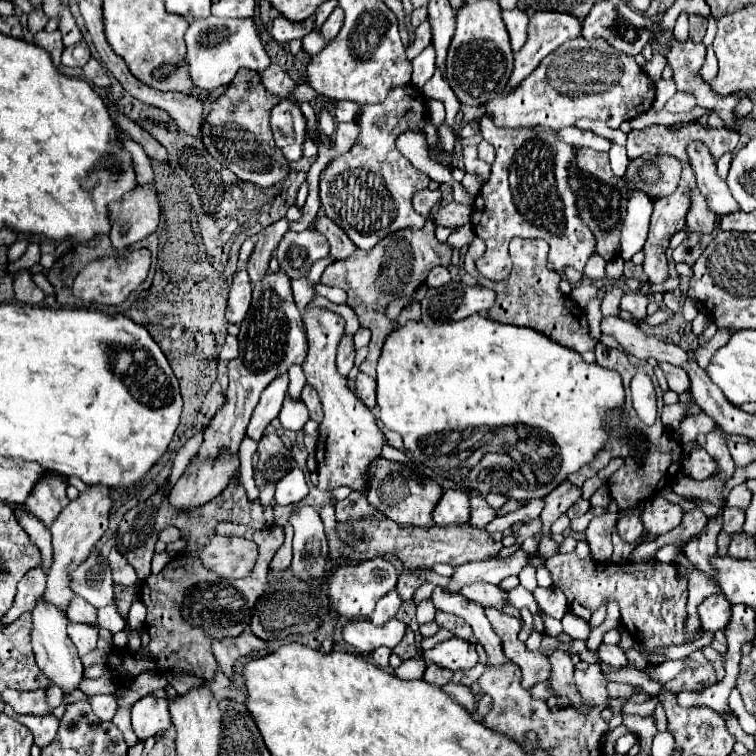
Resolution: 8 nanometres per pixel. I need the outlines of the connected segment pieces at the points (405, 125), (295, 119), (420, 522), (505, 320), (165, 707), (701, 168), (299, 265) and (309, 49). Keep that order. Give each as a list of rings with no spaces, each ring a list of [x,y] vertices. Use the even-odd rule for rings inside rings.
[[[411,82],[391,88],[387,98],[379,104],[359,104],[359,116],[355,122],[359,124],[359,136],[349,152],[333,158],[333,162],[321,172],[319,198],[325,216],[341,226],[357,248],[371,250],[387,234],[401,228],[419,228],[427,222],[421,214],[413,212],[411,198],[417,190],[427,188],[431,178],[417,170],[397,150],[397,136],[409,130],[423,132],[429,150],[437,154],[437,162],[443,166],[451,164],[453,154],[437,148],[437,128],[429,118],[425,96]]]
[[[281,100],[271,110],[271,132],[277,148],[285,154],[289,162],[303,156],[305,142],[305,118],[297,104]]]
[[[379,458],[371,466],[371,482],[369,482],[369,492],[367,500],[373,508],[377,508],[381,514],[385,514],[389,520],[397,522],[399,526],[419,526],[419,528],[431,528],[433,518],[431,512],[437,506],[443,490],[437,482],[433,480],[421,480],[415,476],[407,466],[389,462]]]
[[[513,238],[509,244],[509,255],[513,264],[509,278],[505,278],[503,282],[493,282],[493,280],[485,280],[483,276],[477,276],[481,286],[487,286],[497,292],[497,302],[489,310],[489,318],[501,324],[533,328],[545,334],[547,338],[551,338],[553,342],[575,350],[577,354],[589,352],[595,348],[597,340],[589,336],[585,310],[573,306],[569,296],[563,296],[559,292],[561,276],[547,268],[547,250],[549,246],[543,240]]]
[[[145,696],[131,706],[131,728],[139,740],[151,738],[157,732],[171,728],[169,702],[165,698]]]
[[[697,140],[697,142],[689,142],[685,150],[689,156],[689,164],[693,168],[695,180],[697,180],[697,188],[707,198],[709,208],[721,216],[737,212],[739,206],[737,202],[733,202],[727,182],[719,178],[717,168],[715,168],[715,158],[711,156],[709,148]]]
[[[317,230],[287,232],[277,246],[279,266],[287,272],[291,280],[307,276],[311,264],[319,258],[325,258],[327,254],[329,242]]]
[[[313,30],[313,32],[309,32],[309,34],[303,38],[303,50],[305,50],[307,54],[311,54],[311,56],[319,54],[325,46],[327,46],[327,40],[321,38],[321,32],[319,32],[319,30]]]

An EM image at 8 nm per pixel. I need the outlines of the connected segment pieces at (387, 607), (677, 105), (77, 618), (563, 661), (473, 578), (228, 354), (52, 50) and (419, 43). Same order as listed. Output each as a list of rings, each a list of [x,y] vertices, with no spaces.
[[[391,590],[389,594],[385,594],[385,596],[377,602],[375,612],[371,614],[371,622],[373,622],[373,624],[377,624],[377,626],[385,624],[387,620],[395,618],[395,614],[397,614],[399,606],[401,606],[401,598],[399,598],[399,594],[397,594],[395,590]]]
[[[677,92],[677,94],[665,104],[665,108],[667,108],[669,112],[689,112],[689,110],[695,108],[695,106],[697,106],[695,98],[693,98],[691,94],[685,94],[685,92]]]
[[[75,596],[69,602],[65,616],[69,618],[69,622],[83,622],[83,624],[91,624],[91,626],[97,624],[97,610],[93,606],[89,606],[89,602],[85,602],[79,596]]]
[[[557,650],[549,656],[551,666],[553,666],[553,674],[551,674],[551,686],[555,696],[567,696],[571,700],[571,706],[581,708],[583,706],[583,698],[577,692],[575,680],[573,680],[573,662],[571,656],[563,650]]]
[[[517,550],[515,554],[507,558],[491,558],[483,562],[467,562],[463,566],[457,566],[449,586],[445,588],[447,592],[459,592],[463,586],[475,584],[475,582],[489,582],[489,584],[499,584],[507,576],[517,576],[525,564],[531,564],[533,568],[539,568],[545,564],[545,556],[537,550],[533,556],[529,556],[525,550]]]
[[[227,336],[223,348],[221,348],[221,360],[233,360],[237,358],[237,338],[235,336]]]
[[[55,30],[55,32],[41,32],[41,40],[35,40],[35,44],[43,50],[49,52],[51,60],[55,66],[59,66],[59,60],[61,60],[61,52],[63,52],[63,40],[61,40],[61,32]]]
[[[425,20],[419,28],[417,28],[417,32],[415,32],[415,36],[413,36],[413,40],[409,42],[409,46],[411,48],[407,48],[405,52],[407,52],[407,58],[409,58],[409,62],[427,46],[431,42],[431,26],[429,26],[429,22]]]

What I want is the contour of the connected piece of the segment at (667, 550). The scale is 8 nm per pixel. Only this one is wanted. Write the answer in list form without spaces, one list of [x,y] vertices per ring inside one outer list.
[[[665,545],[657,551],[655,558],[663,563],[675,563],[682,550],[677,545]]]

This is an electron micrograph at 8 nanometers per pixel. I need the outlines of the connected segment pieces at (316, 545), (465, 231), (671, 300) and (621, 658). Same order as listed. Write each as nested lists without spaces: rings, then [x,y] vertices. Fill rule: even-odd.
[[[297,506],[289,516],[289,524],[295,530],[291,562],[293,574],[303,580],[315,576],[321,578],[329,546],[319,514],[311,506]]]
[[[465,224],[463,228],[459,228],[457,232],[453,232],[453,234],[449,236],[447,244],[449,244],[451,248],[465,248],[465,246],[469,246],[469,244],[473,242],[473,238],[475,238],[475,234],[473,234],[473,230],[471,230],[471,224]]]
[[[673,290],[673,292],[665,292],[663,294],[663,302],[669,310],[673,312],[679,312],[681,310],[681,292],[679,290]]]
[[[601,644],[599,646],[599,656],[603,662],[617,666],[617,668],[625,668],[629,666],[629,660],[625,656],[625,652],[619,646],[611,646],[611,644]]]

